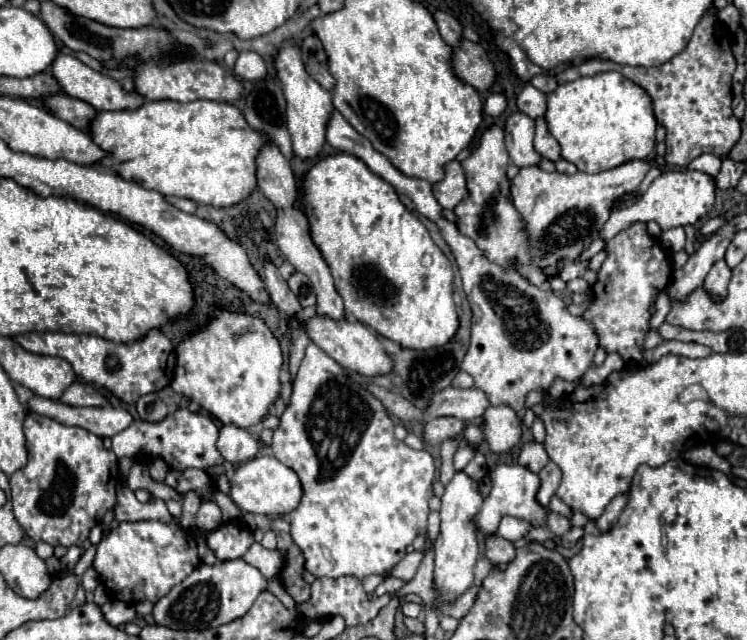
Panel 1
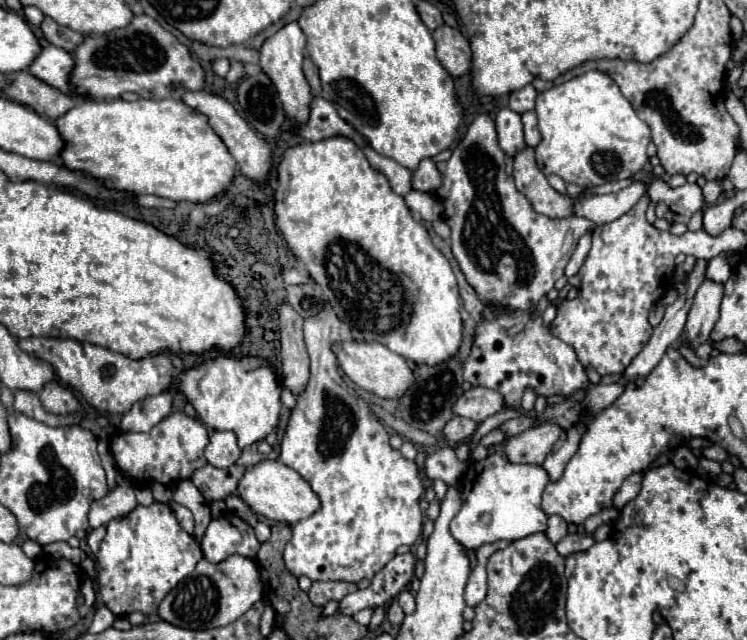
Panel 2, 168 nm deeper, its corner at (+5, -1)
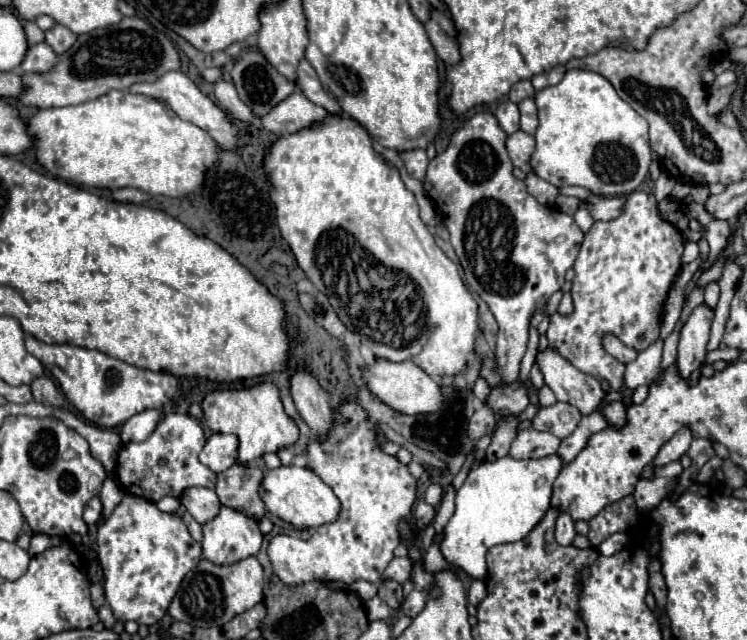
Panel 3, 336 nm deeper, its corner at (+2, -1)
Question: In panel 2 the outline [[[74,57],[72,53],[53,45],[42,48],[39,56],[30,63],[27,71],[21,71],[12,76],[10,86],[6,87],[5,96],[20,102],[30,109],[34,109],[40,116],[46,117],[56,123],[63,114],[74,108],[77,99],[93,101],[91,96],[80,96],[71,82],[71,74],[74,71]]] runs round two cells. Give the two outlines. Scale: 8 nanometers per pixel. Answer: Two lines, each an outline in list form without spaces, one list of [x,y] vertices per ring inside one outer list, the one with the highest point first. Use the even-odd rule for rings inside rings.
[[[53,45],[42,48],[39,56],[30,63],[28,71],[33,73],[35,78],[42,80],[48,86],[68,94],[75,100],[82,99],[93,101],[91,96],[80,96],[71,82],[71,74],[74,71],[74,57],[72,53],[66,52],[63,48]]]
[[[21,71],[12,76],[10,86],[6,87],[5,96],[34,109],[40,116],[56,123],[63,114],[74,108],[76,100],[38,80],[30,71]]]

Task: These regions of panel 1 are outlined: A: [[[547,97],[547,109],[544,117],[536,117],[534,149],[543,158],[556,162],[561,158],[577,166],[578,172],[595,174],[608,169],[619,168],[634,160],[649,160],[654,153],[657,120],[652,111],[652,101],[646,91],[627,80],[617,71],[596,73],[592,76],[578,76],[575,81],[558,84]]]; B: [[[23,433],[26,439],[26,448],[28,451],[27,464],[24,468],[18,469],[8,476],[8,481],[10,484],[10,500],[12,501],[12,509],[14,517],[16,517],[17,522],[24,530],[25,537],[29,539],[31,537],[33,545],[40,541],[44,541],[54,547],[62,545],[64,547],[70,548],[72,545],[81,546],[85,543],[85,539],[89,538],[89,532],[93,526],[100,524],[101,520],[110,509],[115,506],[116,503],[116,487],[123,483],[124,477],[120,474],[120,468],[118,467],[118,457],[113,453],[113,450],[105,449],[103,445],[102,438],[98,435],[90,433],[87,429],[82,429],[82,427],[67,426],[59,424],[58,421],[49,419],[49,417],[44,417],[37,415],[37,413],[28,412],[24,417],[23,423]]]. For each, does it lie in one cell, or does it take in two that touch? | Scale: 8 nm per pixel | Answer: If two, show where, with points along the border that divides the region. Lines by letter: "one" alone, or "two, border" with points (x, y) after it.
A: two, border (544, 117), (548, 131), (558, 143), (559, 155), (561, 157)
B: one

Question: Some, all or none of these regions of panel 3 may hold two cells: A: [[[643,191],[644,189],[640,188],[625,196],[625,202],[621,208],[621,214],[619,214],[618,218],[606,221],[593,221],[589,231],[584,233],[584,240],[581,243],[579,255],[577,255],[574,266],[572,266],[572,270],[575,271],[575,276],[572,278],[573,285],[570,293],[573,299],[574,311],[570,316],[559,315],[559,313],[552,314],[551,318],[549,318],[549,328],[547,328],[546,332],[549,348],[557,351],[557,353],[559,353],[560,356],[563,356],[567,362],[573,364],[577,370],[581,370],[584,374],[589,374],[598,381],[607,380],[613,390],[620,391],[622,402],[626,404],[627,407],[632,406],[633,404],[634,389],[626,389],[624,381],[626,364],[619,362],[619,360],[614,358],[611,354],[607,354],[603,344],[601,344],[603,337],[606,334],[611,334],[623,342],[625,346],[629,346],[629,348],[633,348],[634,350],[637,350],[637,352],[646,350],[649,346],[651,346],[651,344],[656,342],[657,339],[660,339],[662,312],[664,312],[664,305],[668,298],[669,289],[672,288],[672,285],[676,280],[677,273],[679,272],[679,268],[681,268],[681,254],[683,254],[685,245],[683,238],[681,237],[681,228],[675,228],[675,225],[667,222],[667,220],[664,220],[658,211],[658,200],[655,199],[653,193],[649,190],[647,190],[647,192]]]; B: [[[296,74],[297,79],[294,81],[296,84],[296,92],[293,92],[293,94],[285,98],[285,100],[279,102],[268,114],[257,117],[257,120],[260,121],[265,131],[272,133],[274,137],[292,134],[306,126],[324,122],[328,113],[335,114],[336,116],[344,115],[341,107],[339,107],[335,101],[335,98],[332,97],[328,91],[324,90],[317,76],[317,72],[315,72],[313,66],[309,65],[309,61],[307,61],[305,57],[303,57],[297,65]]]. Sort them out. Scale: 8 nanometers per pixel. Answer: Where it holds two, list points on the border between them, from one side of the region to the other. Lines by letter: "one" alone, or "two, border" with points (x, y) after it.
A: one
B: two, border (296, 90), (298, 89), (311, 101), (320, 105), (328, 112)

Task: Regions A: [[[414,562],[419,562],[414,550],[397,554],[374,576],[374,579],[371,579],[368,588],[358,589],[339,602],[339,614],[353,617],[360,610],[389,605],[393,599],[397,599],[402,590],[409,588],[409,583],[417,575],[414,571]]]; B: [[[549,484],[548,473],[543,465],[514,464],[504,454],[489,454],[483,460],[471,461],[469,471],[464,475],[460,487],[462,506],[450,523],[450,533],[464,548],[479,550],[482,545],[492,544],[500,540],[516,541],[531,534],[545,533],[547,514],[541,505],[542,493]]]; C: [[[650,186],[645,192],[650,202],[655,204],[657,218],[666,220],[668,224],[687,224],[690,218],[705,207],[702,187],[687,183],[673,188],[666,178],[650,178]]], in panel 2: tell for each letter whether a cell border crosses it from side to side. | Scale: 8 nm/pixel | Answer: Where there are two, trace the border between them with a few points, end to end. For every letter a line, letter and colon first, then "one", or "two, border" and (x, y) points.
A: one
B: one
C: one

